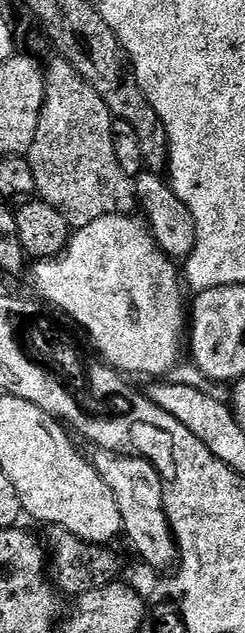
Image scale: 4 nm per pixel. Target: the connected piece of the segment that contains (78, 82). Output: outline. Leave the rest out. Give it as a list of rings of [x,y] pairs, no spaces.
[[[63,59],[47,65],[38,134],[26,159],[33,168],[39,199],[53,204],[73,229],[85,228],[103,216],[131,213],[137,207],[133,177],[128,177],[117,152],[112,112],[92,84],[70,74]]]

